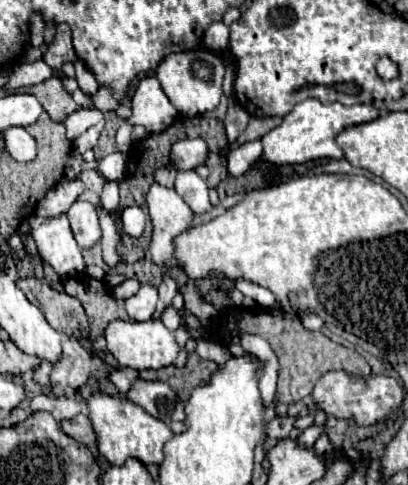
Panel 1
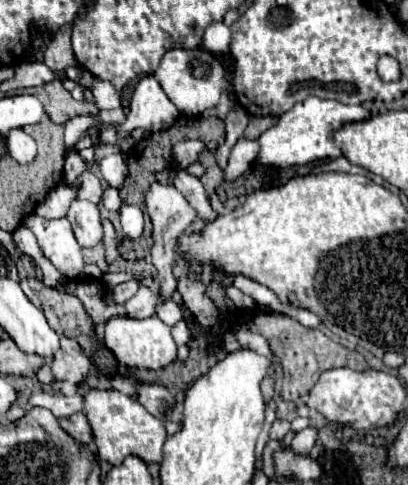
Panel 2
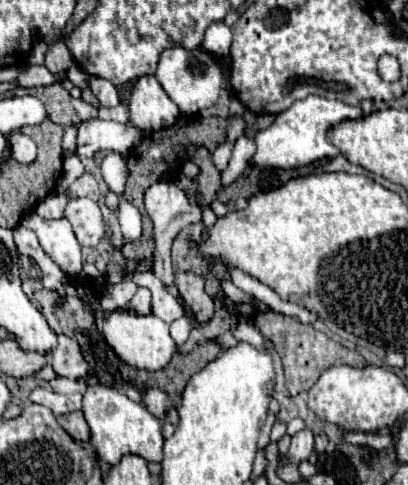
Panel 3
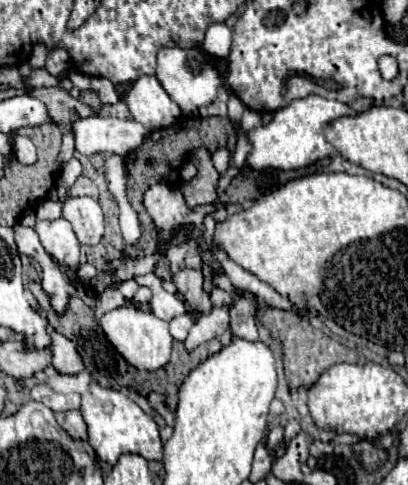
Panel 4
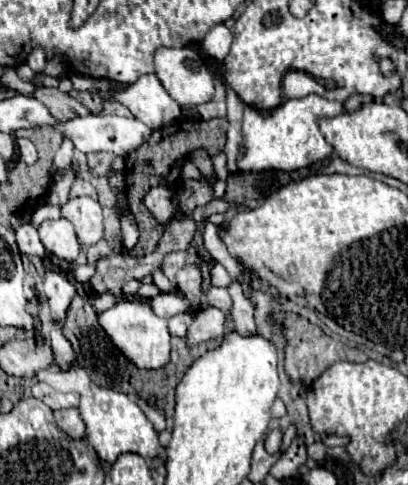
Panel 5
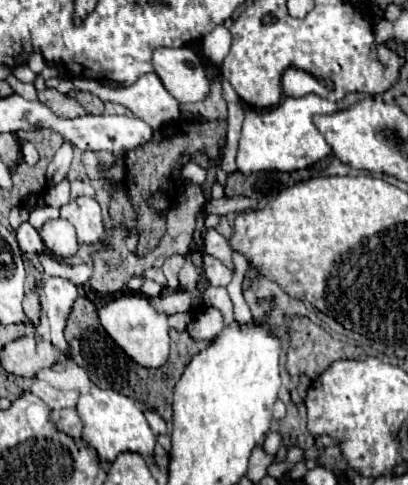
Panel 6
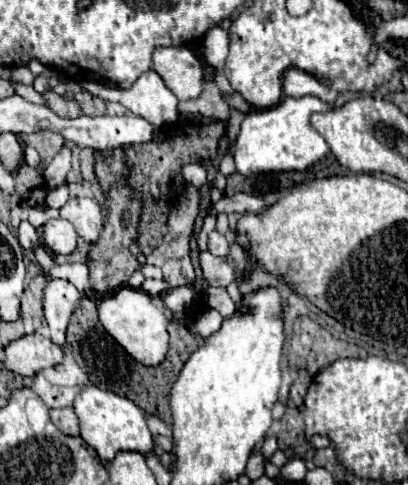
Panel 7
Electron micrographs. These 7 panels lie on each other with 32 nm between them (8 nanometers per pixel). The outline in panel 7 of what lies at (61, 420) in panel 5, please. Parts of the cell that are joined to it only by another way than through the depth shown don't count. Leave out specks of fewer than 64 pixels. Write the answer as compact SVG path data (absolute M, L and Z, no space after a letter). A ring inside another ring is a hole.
M74 408L50 410L50 418L60 432L68 436L80 436L80 422L78 422L78 416L74 414Z

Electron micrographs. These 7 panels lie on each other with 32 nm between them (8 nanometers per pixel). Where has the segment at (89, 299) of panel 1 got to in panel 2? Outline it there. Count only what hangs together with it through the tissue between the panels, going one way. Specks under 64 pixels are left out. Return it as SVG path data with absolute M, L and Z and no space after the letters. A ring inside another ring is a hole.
M86 278L80 282L70 282L70 292L78 296L94 322L94 330L100 324L106 324L112 316L126 316L124 304L108 304L104 296L104 286L98 280Z

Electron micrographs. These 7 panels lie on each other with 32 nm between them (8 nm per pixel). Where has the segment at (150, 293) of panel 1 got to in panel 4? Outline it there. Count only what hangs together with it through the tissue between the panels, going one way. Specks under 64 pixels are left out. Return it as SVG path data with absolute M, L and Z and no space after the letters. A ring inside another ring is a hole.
M140 286L140 288L138 288L138 292L136 292L136 294L134 294L134 298L132 298L132 304L140 304L140 308L150 308L150 298L152 298L150 288Z

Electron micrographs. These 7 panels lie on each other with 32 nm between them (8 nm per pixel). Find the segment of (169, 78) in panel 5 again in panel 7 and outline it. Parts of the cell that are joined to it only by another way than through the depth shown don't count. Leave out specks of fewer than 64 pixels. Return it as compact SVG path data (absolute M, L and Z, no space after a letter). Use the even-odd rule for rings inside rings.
M170 46L154 50L154 70L178 100L196 100L204 92L204 68L194 50Z

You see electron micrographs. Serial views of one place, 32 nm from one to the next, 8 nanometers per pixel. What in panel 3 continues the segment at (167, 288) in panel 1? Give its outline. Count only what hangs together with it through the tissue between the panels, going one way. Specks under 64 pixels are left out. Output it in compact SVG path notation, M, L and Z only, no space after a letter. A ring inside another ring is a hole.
M156 182L152 184L148 190L146 190L146 196L144 196L144 204L146 204L146 212L148 216L152 218L154 222L154 256L152 256L152 268L154 268L154 274L156 278L160 278L162 286L174 286L174 270L172 270L172 242L174 238L180 234L182 228L186 228L188 224L194 224L194 222L200 222L200 208L198 206L192 206L188 202L188 198L184 196L184 192L172 184L172 182Z

